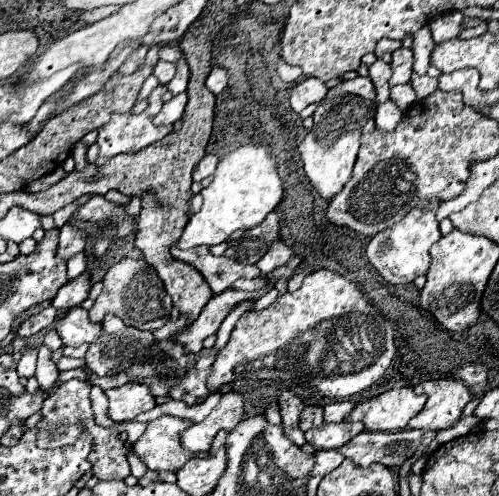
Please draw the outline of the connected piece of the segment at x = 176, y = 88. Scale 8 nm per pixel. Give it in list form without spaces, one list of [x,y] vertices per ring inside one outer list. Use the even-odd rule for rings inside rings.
[[[179,60],[179,62],[177,62],[177,74],[175,74],[175,78],[167,84],[167,88],[169,88],[169,92],[175,96],[175,94],[181,94],[181,92],[187,90],[187,82],[189,82],[189,66],[187,66],[185,60]]]

